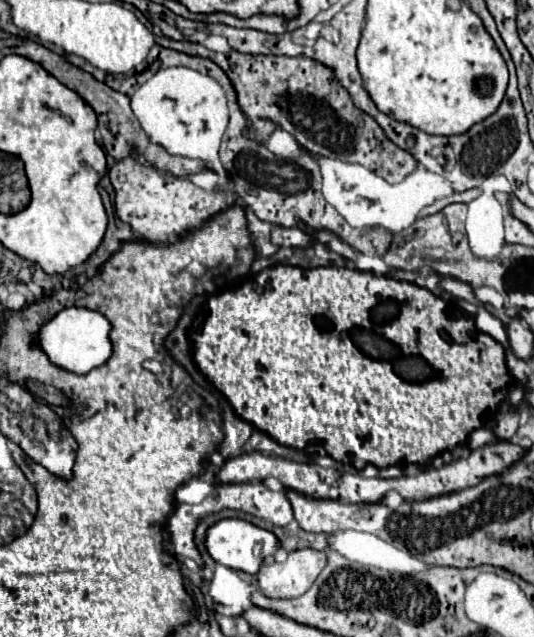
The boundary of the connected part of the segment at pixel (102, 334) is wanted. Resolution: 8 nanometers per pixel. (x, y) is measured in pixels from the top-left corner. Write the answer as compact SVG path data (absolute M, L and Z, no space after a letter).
M65 308L39 330L37 340L53 364L75 374L87 374L89 370L109 360L111 356L109 332L111 332L111 324L103 314L87 308Z

